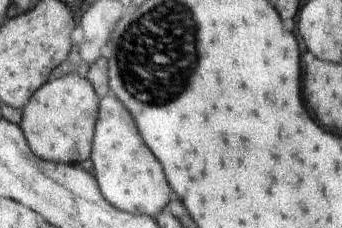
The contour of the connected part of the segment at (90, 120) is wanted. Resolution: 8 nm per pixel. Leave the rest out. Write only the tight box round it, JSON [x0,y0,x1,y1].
[19,74,99,164]

